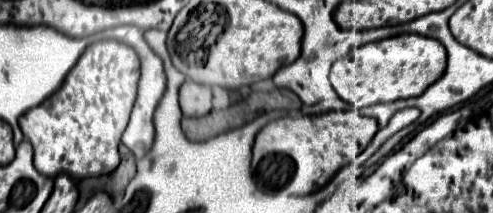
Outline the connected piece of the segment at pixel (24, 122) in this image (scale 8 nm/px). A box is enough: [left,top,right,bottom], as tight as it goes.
[19,40,139,178]

